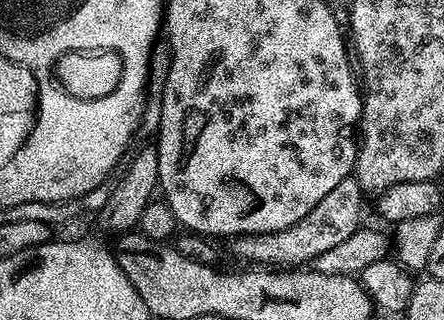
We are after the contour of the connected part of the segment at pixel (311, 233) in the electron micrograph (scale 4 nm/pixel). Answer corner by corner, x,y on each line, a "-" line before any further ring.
351,176
340,180
340,184
336,184
336,188
332,188
332,192
328,192
328,196
324,196
324,200
320,200
320,204
316,204
316,208
312,208
312,212
308,212
304,220
280,232
240,234
233,239
234,252
238,257
252,262
248,264
273,264
278,268
300,268
305,264
312,264
316,256
329,252
336,244
348,240
352,232
359,230
362,194
364,195
364,188
358,183
357,177

